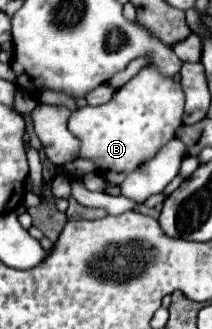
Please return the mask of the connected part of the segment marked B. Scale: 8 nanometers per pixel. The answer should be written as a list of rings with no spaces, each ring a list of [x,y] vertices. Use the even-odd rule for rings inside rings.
[[[149,64],[135,78],[117,88],[109,102],[73,110],[67,128],[81,140],[79,158],[91,160],[103,180],[119,186],[125,178],[117,176],[131,174],[141,164],[149,162],[161,146],[175,138],[177,128],[183,124],[183,104],[185,96],[181,84]]]

